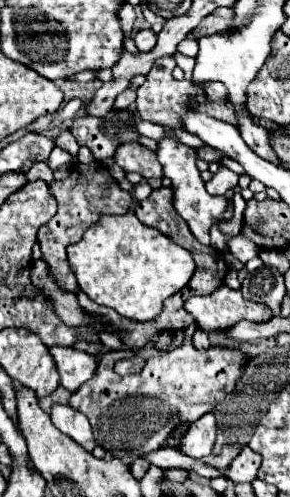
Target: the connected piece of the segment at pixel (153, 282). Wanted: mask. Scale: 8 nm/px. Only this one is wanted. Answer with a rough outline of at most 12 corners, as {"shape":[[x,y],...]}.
{"shape":[[134,212],[66,250],[88,298],[138,322],[196,270]]}

